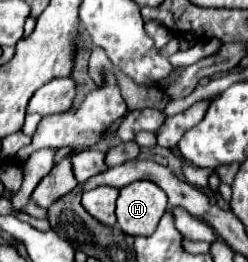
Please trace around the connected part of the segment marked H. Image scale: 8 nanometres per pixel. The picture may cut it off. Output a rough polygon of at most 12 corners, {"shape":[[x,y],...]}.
{"shape":[[151,181],[119,191],[117,223],[127,235],[151,235],[167,209]]}

